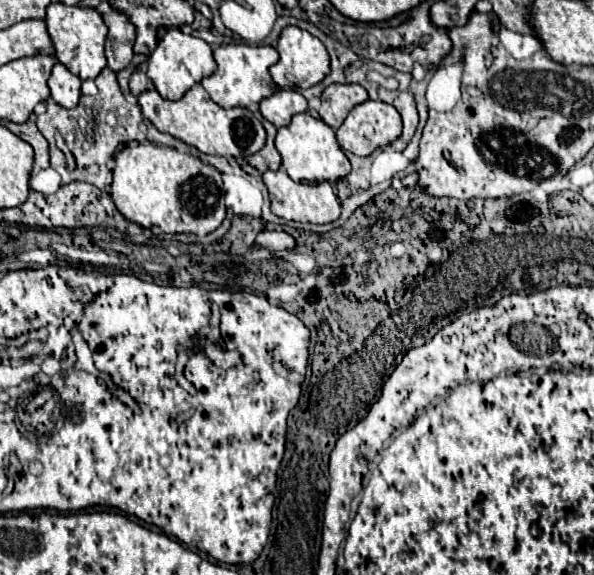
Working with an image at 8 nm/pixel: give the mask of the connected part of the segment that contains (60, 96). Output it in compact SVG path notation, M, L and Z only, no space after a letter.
M56 62L48 80L52 100L64 108L74 108L80 100L80 78L76 78L64 64Z

